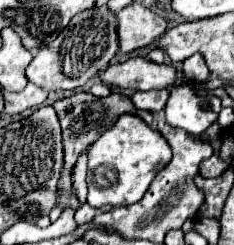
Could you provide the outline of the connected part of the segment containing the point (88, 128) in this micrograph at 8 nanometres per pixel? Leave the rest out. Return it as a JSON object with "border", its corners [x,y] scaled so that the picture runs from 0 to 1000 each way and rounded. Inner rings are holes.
{"border":[[[316,376],[308,392],[291,400],[265,400],[248,416],[231,416],[231,449],[256,482],[256,506],[265,506],[265,555],[274,555],[274,710],[265,710],[265,735],[256,735],[256,808],[248,808],[248,841],[256,849],[282,849],[282,841],[316,841],[316,816],[299,800],[299,776],[308,776],[308,735],[299,735],[299,694],[316,686],[325,669],[325,645],[342,637],[342,620],[393,588],[402,571],[419,571],[419,555],[436,539],[453,539],[504,473],[521,473],[530,457],[564,457],[598,482],[607,482],[632,510],[654,498],[654,461],[637,453],[594,449],[581,433],[564,433],[556,400],[521,392],[521,384],[470,384],[453,400],[427,400],[427,392],[402,392],[385,376]]]}

